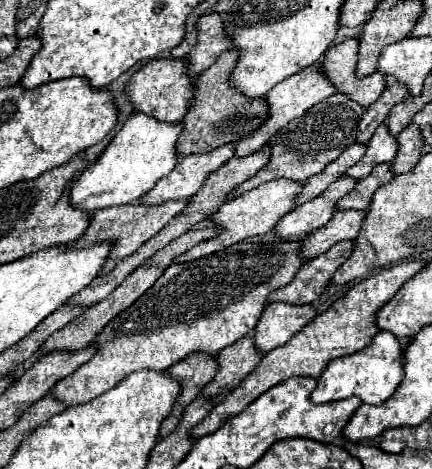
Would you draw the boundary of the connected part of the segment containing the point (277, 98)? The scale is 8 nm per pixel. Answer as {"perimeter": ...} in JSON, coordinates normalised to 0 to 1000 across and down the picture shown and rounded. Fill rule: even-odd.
{"perimeter":[[[736,136],[694,149],[690,158],[662,166],[657,175],[648,175],[644,183],[634,183],[634,188],[616,200],[611,213],[616,213],[616,222],[620,222],[620,256],[611,260],[611,269],[602,269],[602,277],[588,277],[583,286],[574,286],[574,294],[560,294],[556,303],[542,303],[542,311],[546,311],[546,328],[542,328],[542,333],[546,333],[546,337],[574,333],[574,328],[602,320],[602,316],[625,299],[625,290],[630,290],[639,277],[648,277],[648,273],[662,269],[667,260],[676,260],[681,252],[699,247],[718,226],[727,226],[727,222],[736,222],[736,217],[745,217],[750,209],[759,209],[759,205],[773,200],[769,179],[741,158],[741,145],[731,145],[731,141],[736,141]]]}

